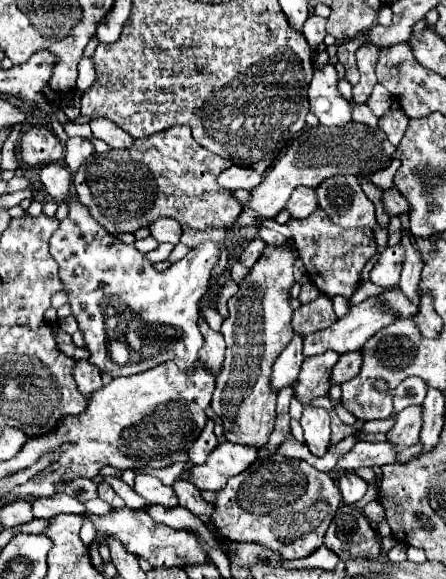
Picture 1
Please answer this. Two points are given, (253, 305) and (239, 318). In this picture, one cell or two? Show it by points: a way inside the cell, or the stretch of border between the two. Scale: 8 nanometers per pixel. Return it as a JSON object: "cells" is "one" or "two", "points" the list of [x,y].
{"cells":"one","points":[[247,311]]}

